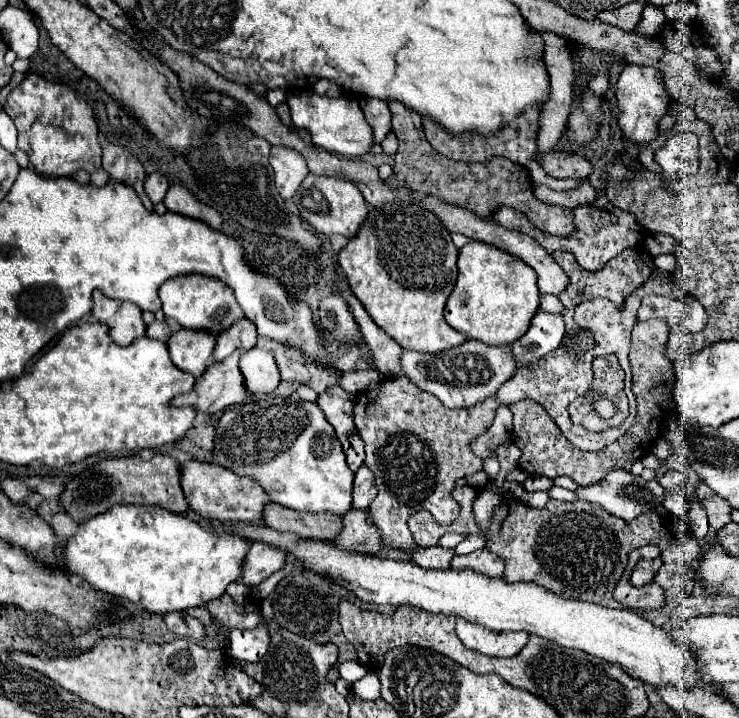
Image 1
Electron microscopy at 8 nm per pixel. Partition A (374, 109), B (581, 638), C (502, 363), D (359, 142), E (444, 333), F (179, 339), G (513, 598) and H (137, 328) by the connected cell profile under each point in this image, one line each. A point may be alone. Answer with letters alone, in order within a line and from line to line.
A
B G
C
D
E
F
H

